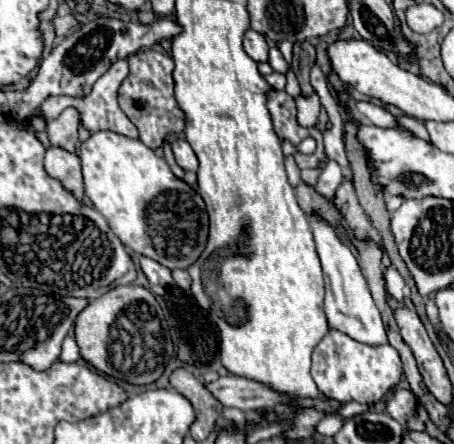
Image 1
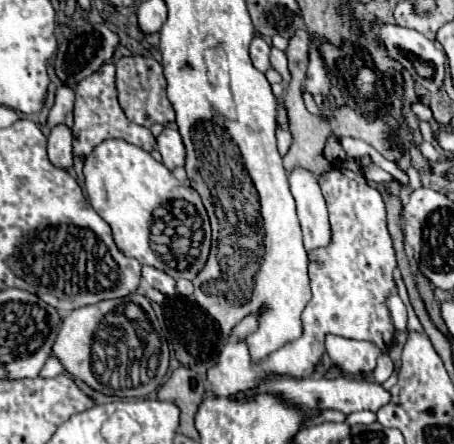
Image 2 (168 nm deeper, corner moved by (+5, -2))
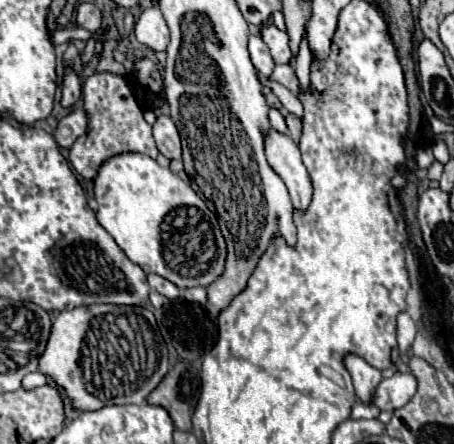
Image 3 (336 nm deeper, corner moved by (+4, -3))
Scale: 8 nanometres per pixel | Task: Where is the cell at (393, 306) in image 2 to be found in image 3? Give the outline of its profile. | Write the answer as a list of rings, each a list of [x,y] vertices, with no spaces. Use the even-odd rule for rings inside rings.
[[[408,312],[400,314],[400,318],[398,318],[398,348],[400,348],[400,354],[408,354],[410,346],[414,342],[414,336],[416,336],[414,320],[410,318]]]

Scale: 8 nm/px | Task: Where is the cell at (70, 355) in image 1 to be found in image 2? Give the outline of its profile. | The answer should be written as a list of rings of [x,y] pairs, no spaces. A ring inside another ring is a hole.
[[[51,355],[51,357],[47,359],[47,363],[45,363],[41,375],[43,375],[43,377],[57,377],[57,375],[63,373],[63,371],[65,371],[65,369],[63,369],[61,361],[59,361],[55,355]]]

